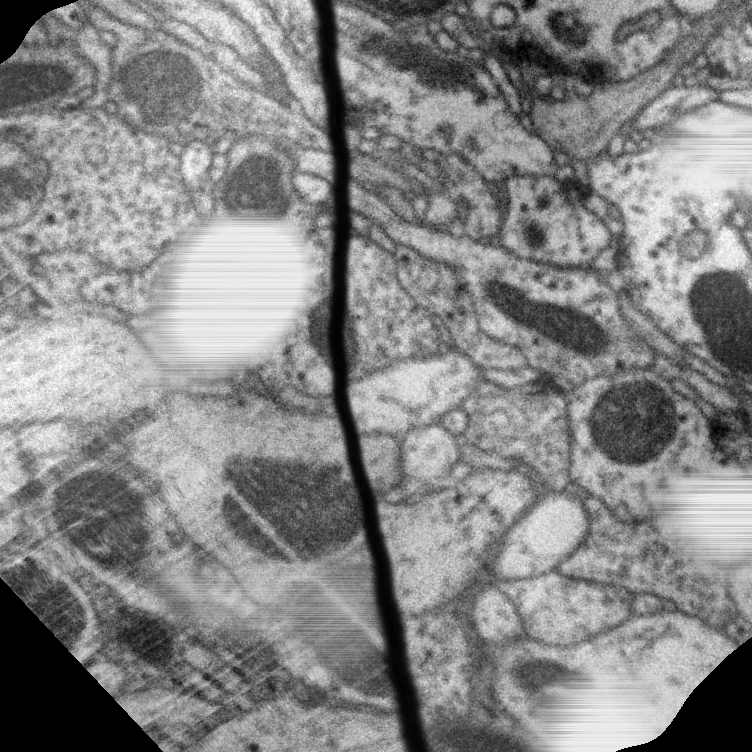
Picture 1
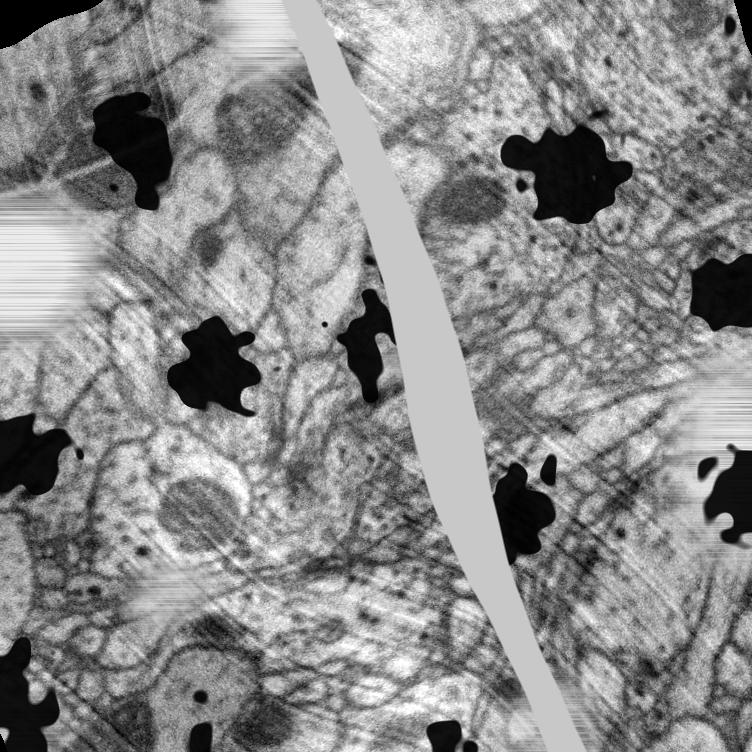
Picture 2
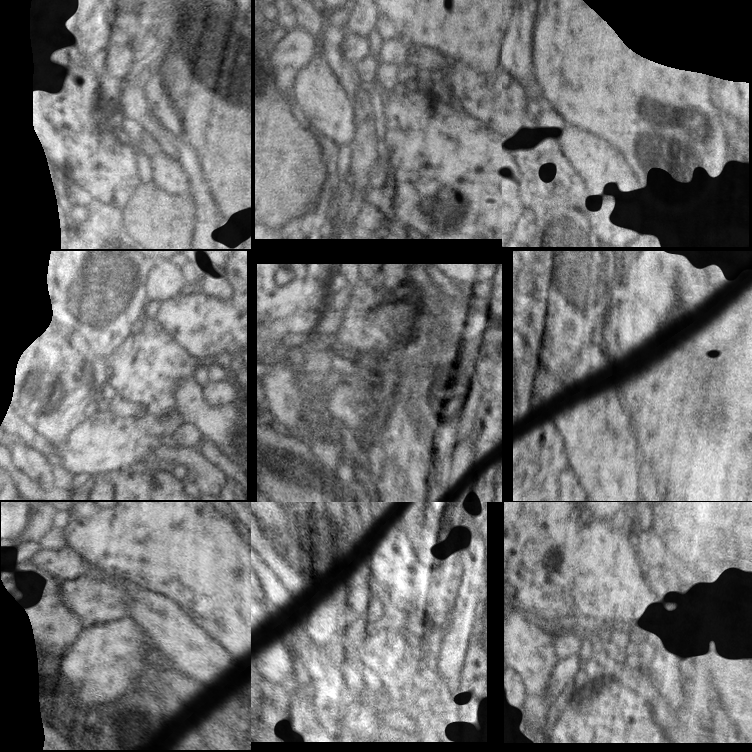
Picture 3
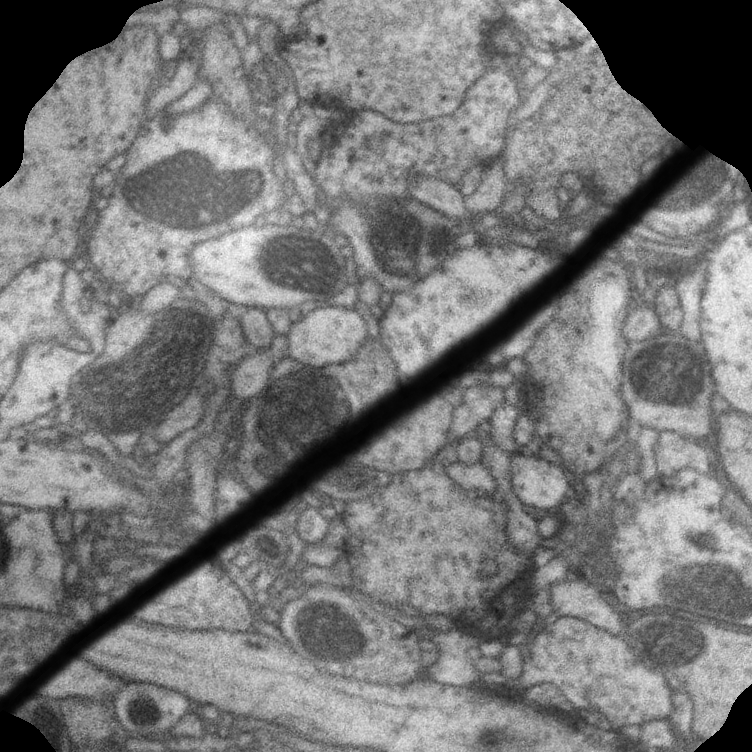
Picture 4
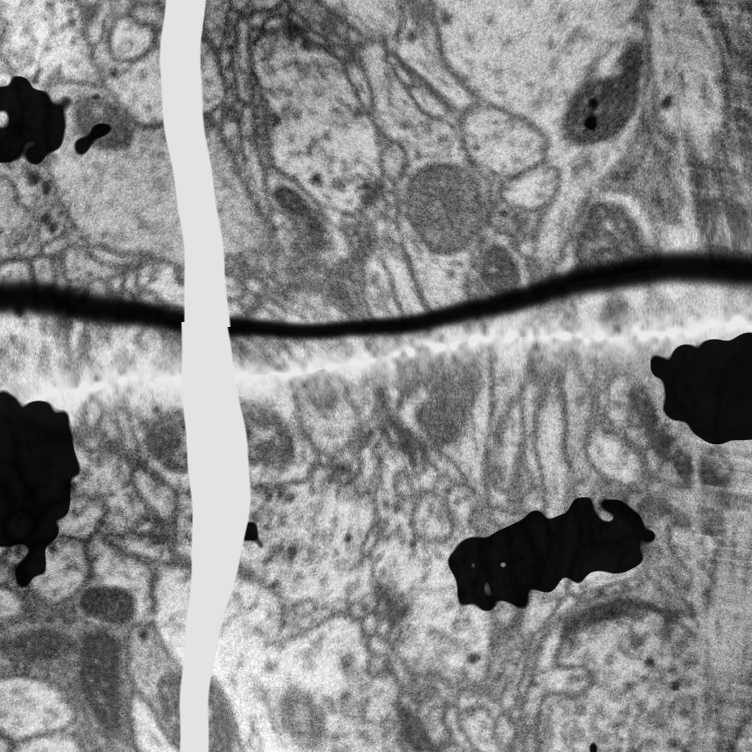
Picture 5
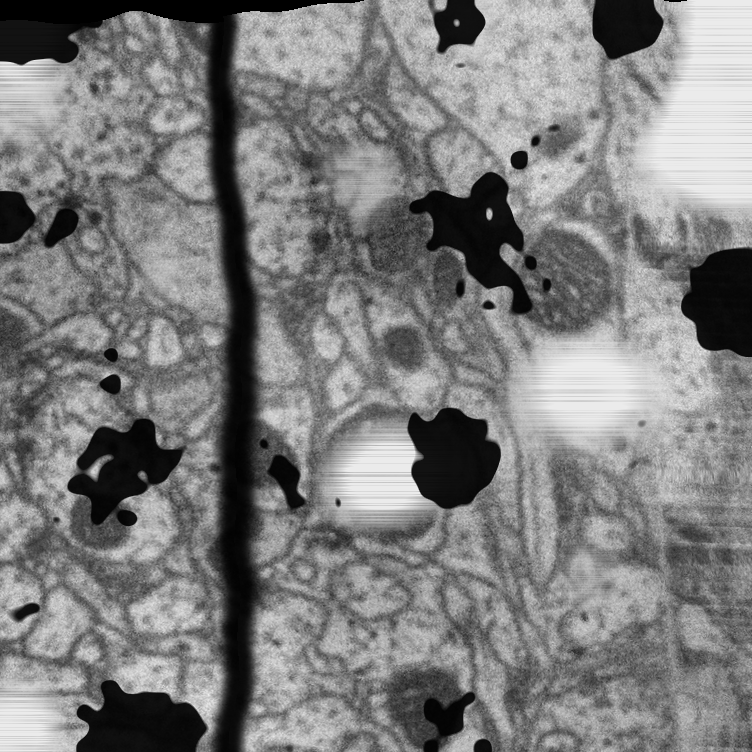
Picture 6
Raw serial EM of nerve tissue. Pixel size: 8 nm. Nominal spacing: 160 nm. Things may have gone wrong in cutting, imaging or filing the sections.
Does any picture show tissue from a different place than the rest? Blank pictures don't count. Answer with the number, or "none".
4

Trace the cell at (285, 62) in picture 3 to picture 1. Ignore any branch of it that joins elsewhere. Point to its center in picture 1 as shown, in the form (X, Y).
(716, 305)

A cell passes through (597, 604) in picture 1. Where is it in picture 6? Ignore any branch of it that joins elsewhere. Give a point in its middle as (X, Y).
(468, 171)

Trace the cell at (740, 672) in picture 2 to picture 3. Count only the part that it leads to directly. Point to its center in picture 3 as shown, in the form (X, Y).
(66, 564)

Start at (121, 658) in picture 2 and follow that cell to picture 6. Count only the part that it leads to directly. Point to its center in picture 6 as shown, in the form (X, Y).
(197, 166)

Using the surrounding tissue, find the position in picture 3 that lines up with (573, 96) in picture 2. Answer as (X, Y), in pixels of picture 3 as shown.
(601, 663)

